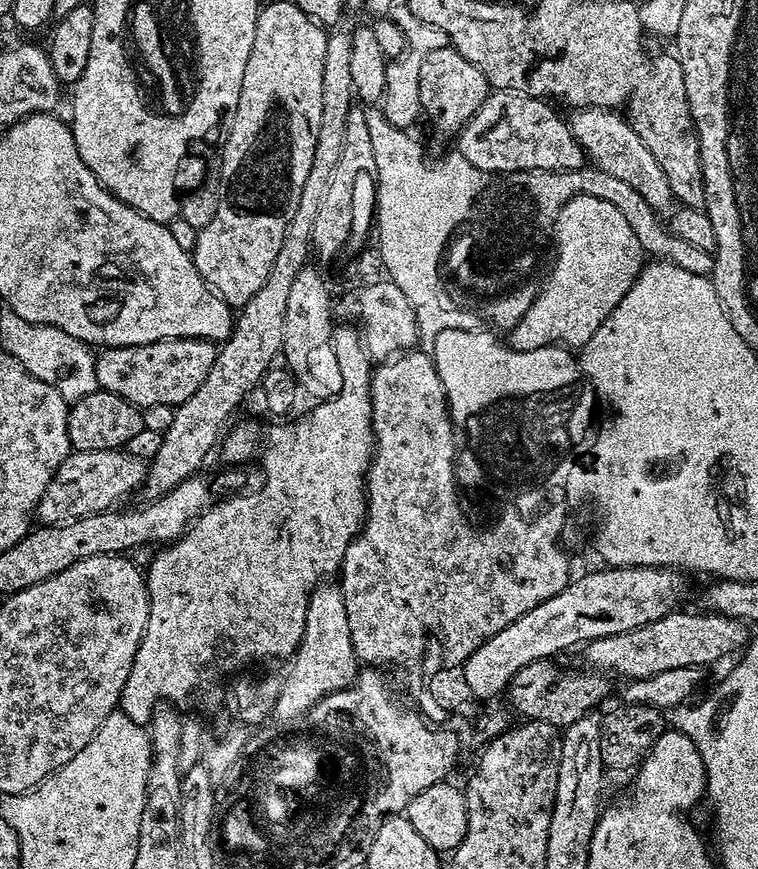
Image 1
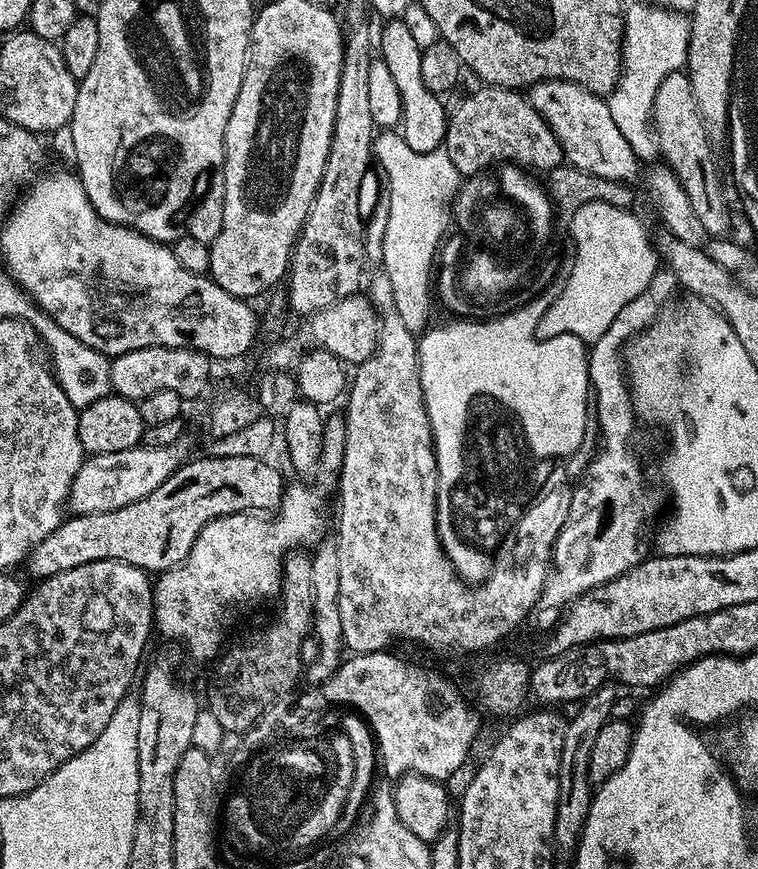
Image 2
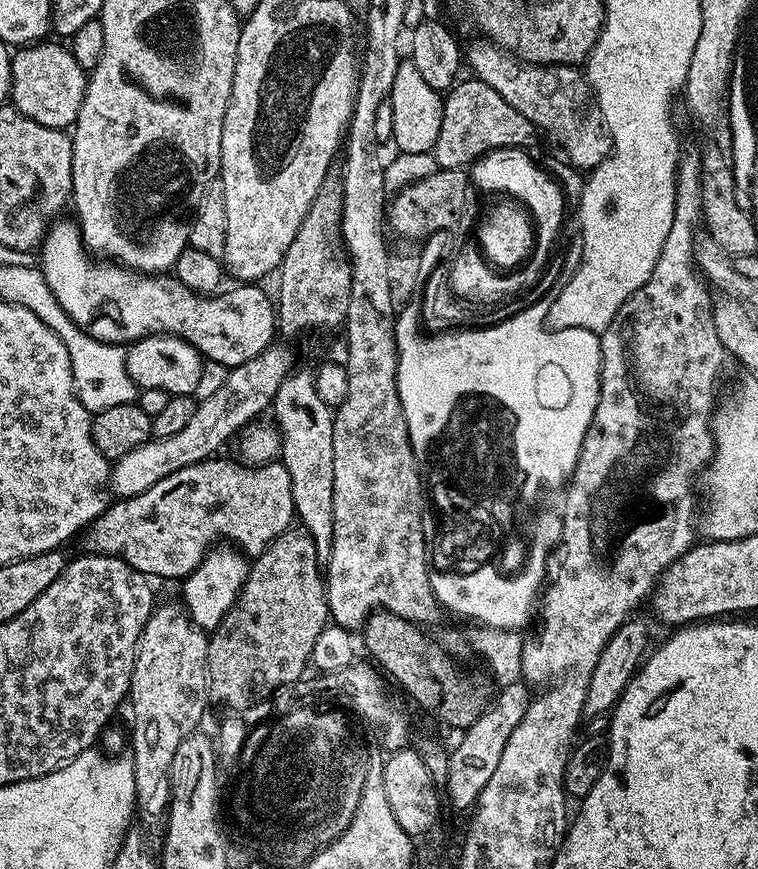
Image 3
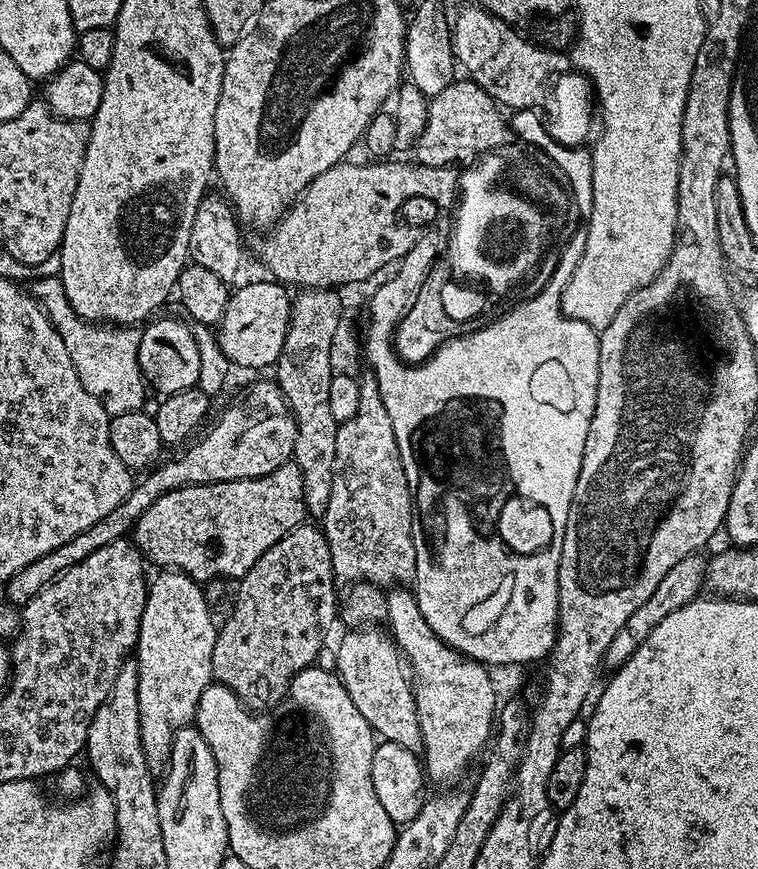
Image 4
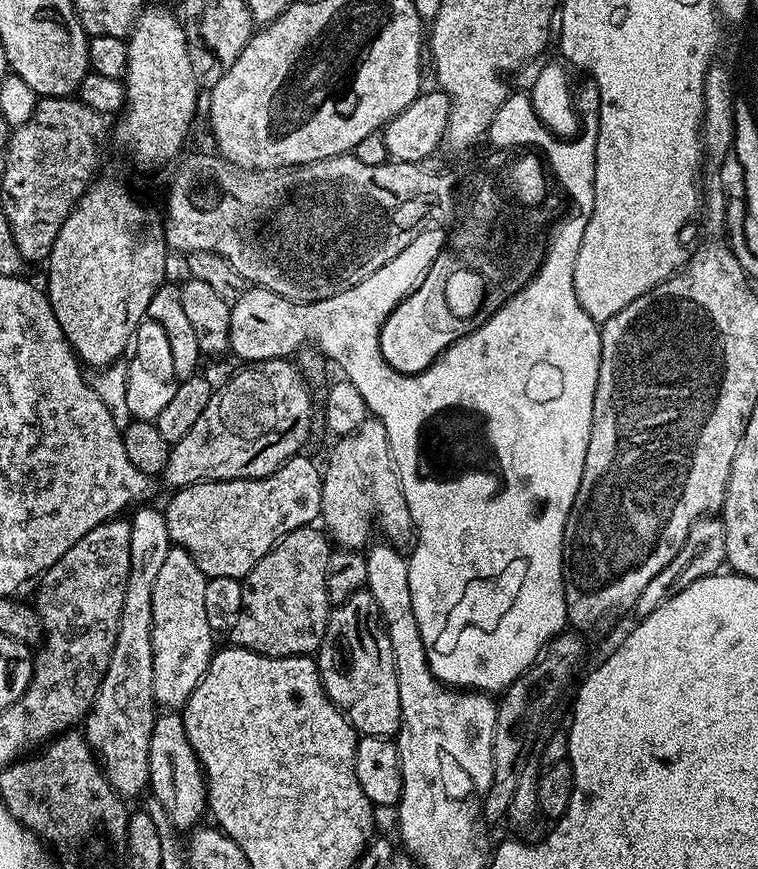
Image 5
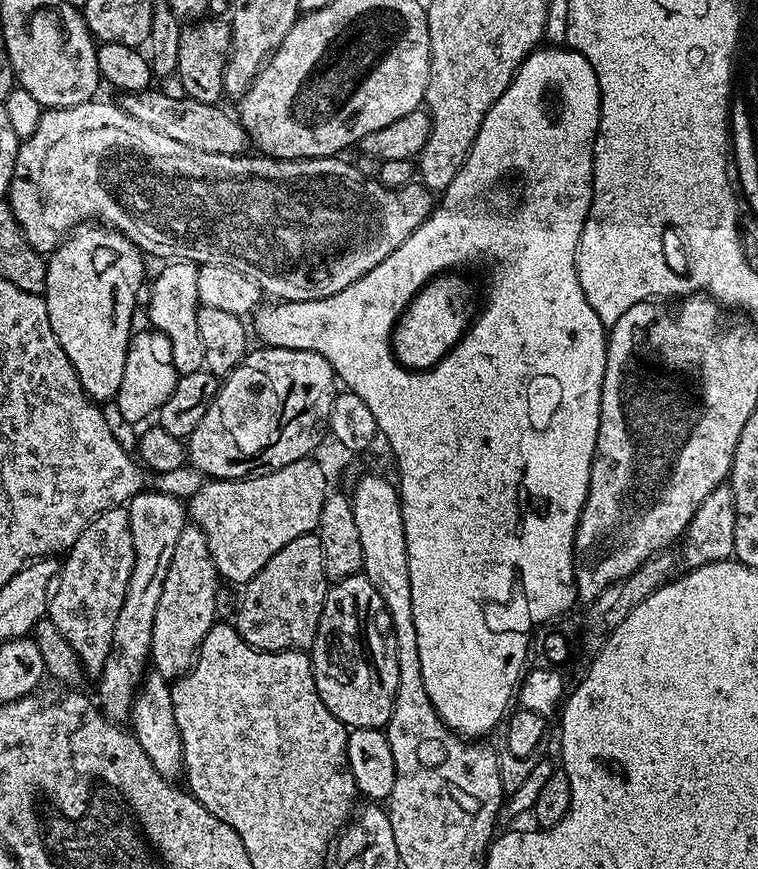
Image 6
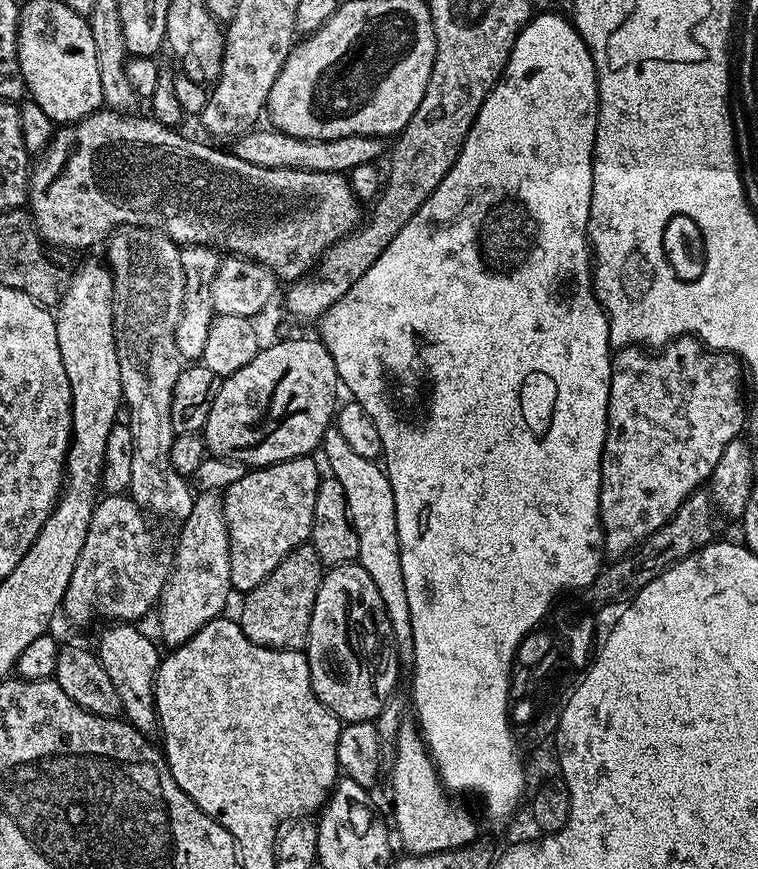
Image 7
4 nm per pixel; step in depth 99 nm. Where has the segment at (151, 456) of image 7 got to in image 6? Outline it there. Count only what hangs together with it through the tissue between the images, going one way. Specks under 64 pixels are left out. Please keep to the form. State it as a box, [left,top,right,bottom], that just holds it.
[98,490,186,722]

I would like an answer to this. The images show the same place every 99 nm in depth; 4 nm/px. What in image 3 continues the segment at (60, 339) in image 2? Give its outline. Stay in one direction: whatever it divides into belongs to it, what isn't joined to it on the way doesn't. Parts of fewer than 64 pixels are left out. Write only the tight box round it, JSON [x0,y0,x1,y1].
[40,310,140,414]

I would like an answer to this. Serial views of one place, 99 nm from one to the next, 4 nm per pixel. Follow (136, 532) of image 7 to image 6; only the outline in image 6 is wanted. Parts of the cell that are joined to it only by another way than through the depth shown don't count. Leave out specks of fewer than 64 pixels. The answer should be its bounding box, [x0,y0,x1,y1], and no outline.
[46,507,134,678]

